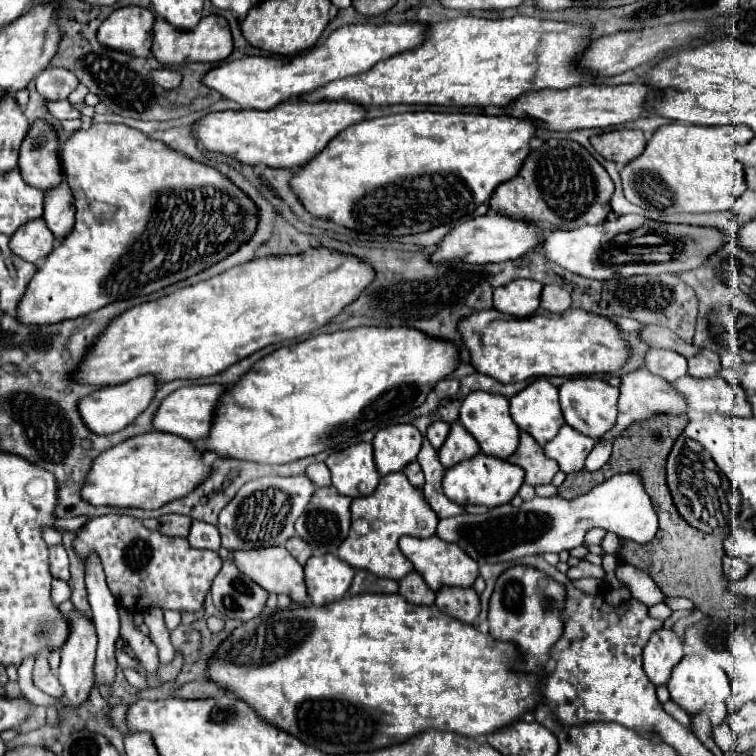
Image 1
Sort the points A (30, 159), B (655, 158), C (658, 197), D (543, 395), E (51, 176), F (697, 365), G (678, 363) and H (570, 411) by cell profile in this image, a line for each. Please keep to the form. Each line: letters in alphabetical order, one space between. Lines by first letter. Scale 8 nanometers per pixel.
A E
B C
D
F
G
H

